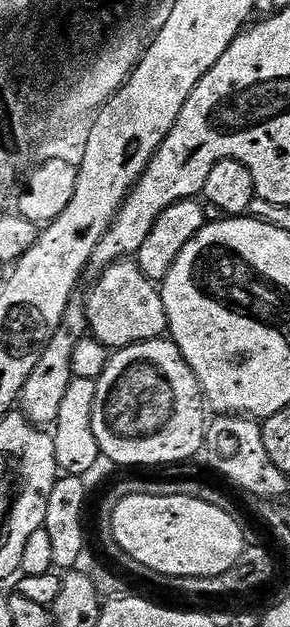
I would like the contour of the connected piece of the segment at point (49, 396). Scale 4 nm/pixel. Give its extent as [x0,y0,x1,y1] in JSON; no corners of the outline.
[19,310,88,426]

